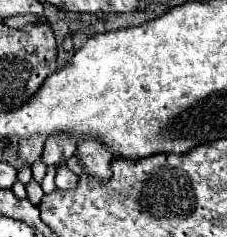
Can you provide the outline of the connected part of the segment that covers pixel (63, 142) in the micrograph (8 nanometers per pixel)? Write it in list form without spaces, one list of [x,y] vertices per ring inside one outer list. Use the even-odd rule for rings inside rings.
[[[52,134],[48,136],[46,144],[44,144],[44,152],[42,158],[46,162],[46,166],[64,166],[66,158],[70,158],[76,150],[76,138],[68,136],[68,134]]]

